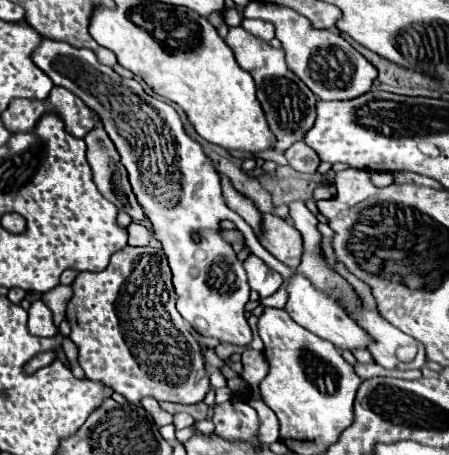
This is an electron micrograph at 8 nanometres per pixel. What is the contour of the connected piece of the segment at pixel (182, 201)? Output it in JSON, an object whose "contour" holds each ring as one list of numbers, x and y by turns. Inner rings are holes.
{"contour":[[41,37,33,53,35,65,53,81,77,97,93,111,103,123,103,129,115,143,121,163,129,173,129,183,139,205,145,211,145,217,151,221,151,235,161,243,161,251,169,261,173,273,173,287,177,293,177,311,193,325,193,329,201,335,213,335,221,343,231,345,247,345,251,341,251,329,245,319,245,303,249,301,249,285,243,263,237,259,231,243,221,237,221,221,235,219,237,213,231,211,221,193,219,173,215,171,211,159,203,153,201,145,185,133,185,127,177,115,177,111,151,95,147,95,137,79,123,79,111,67,101,65,93,51,79,49,69,43,53,41],[191,233,199,233,199,241,191,237]]}

